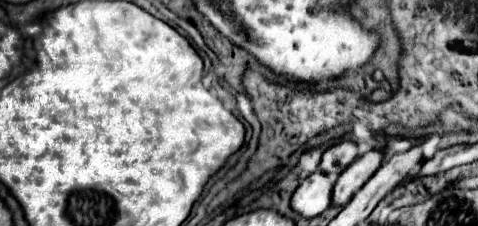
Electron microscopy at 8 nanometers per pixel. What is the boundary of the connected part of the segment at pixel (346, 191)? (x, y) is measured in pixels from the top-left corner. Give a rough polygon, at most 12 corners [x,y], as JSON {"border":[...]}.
{"border":[[384,148],[358,156],[336,180],[332,204],[346,204],[380,168]]}

